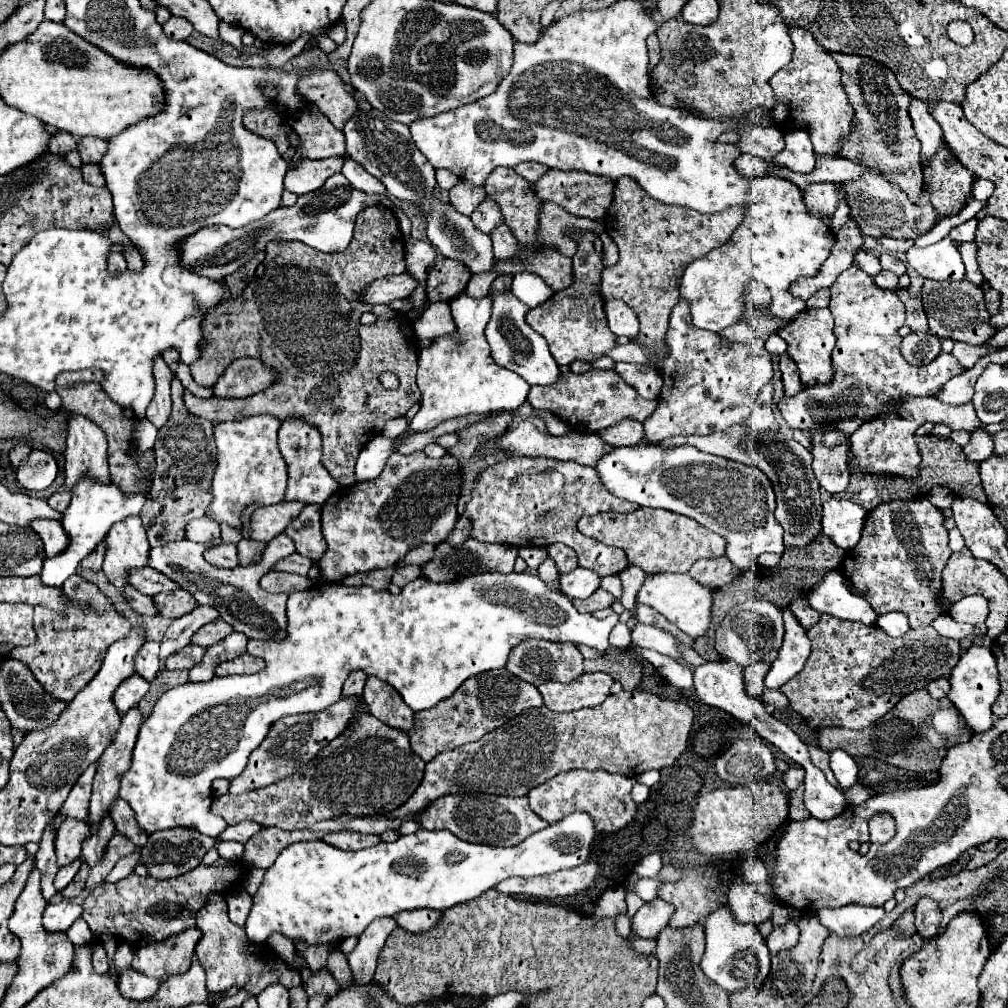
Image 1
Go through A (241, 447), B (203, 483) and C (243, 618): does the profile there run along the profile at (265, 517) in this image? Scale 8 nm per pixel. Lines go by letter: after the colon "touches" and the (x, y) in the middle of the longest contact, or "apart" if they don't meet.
A: touches (255, 510)
B: apart
C: touches (275, 536)

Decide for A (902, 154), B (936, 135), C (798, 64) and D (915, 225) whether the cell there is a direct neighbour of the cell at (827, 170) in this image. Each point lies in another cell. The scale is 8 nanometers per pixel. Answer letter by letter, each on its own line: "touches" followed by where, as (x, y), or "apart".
A: touches (854, 163)
B: apart
C: touches (828, 154)
D: touches (853, 178)

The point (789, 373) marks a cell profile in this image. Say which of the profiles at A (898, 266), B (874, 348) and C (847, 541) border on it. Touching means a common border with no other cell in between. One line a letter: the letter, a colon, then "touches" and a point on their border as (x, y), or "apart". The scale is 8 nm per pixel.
A: apart
B: touches (795, 394)
C: apart

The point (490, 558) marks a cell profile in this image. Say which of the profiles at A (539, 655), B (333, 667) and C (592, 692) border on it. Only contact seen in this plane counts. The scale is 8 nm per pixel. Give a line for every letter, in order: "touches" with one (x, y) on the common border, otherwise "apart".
A: apart
B: touches (465, 575)
C: apart

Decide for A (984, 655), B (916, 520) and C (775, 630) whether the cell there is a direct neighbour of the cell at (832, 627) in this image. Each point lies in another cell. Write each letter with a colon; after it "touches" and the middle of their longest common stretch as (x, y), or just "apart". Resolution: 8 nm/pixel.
A: touches (954, 665)
B: touches (920, 626)
C: apart

